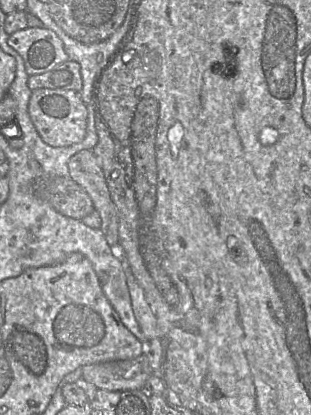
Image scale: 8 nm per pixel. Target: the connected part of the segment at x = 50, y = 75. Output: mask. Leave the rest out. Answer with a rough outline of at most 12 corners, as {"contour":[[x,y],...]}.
{"contour":[[67,60],[30,75],[28,87],[82,89],[80,65]]}

